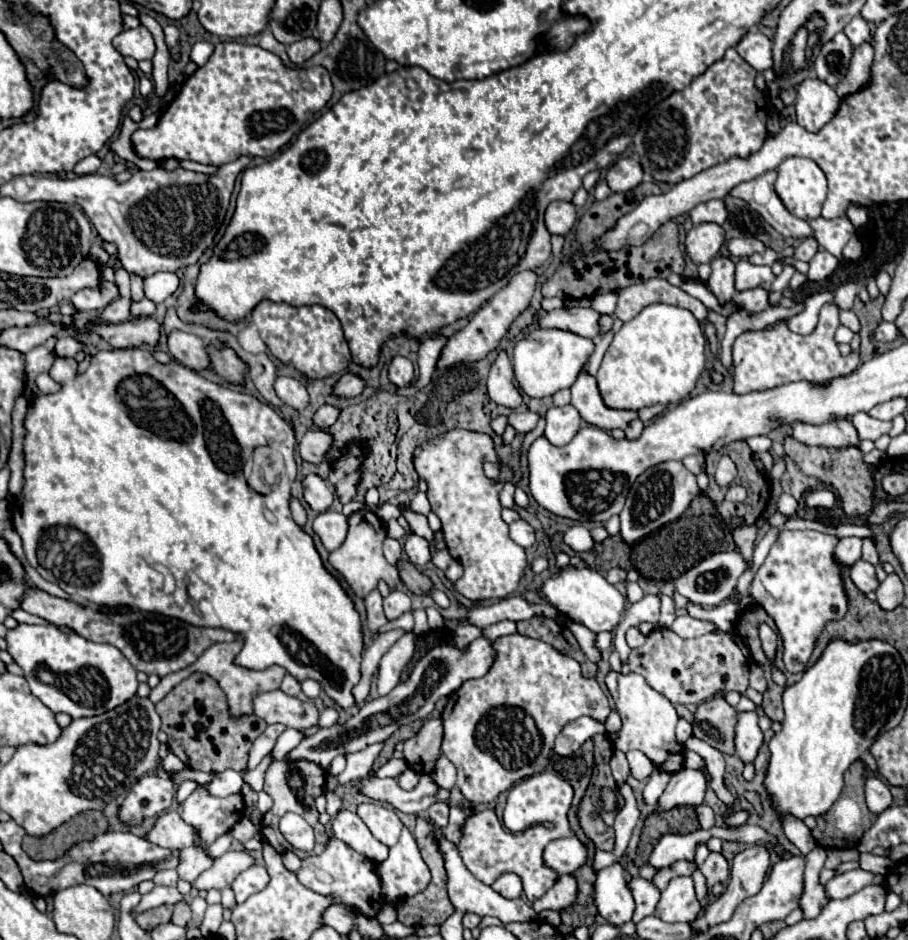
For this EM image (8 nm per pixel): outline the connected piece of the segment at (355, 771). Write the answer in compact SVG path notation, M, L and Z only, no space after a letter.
M371 744L365 752L353 752L347 756L347 768L341 774L327 774L327 790L335 792L341 784L347 784L357 778L365 778L371 774L373 760L381 752L383 744Z

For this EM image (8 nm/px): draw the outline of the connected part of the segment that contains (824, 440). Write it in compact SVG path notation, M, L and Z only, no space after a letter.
M831 418L825 424L807 424L807 422L791 422L787 424L791 434L809 446L857 446L859 436L851 420L847 418Z

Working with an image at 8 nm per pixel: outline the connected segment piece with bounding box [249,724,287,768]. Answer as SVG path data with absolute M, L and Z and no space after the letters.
M271 724L267 726L267 730L253 742L253 748L249 752L249 768L255 768L275 746L277 738L285 732L287 728L283 724Z

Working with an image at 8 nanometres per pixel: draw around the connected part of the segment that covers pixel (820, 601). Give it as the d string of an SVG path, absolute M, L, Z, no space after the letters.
M783 530L751 584L751 596L767 610L779 628L783 638L783 662L789 672L805 670L825 622L839 620L847 612L839 564L833 558L835 544L835 536L817 530Z

